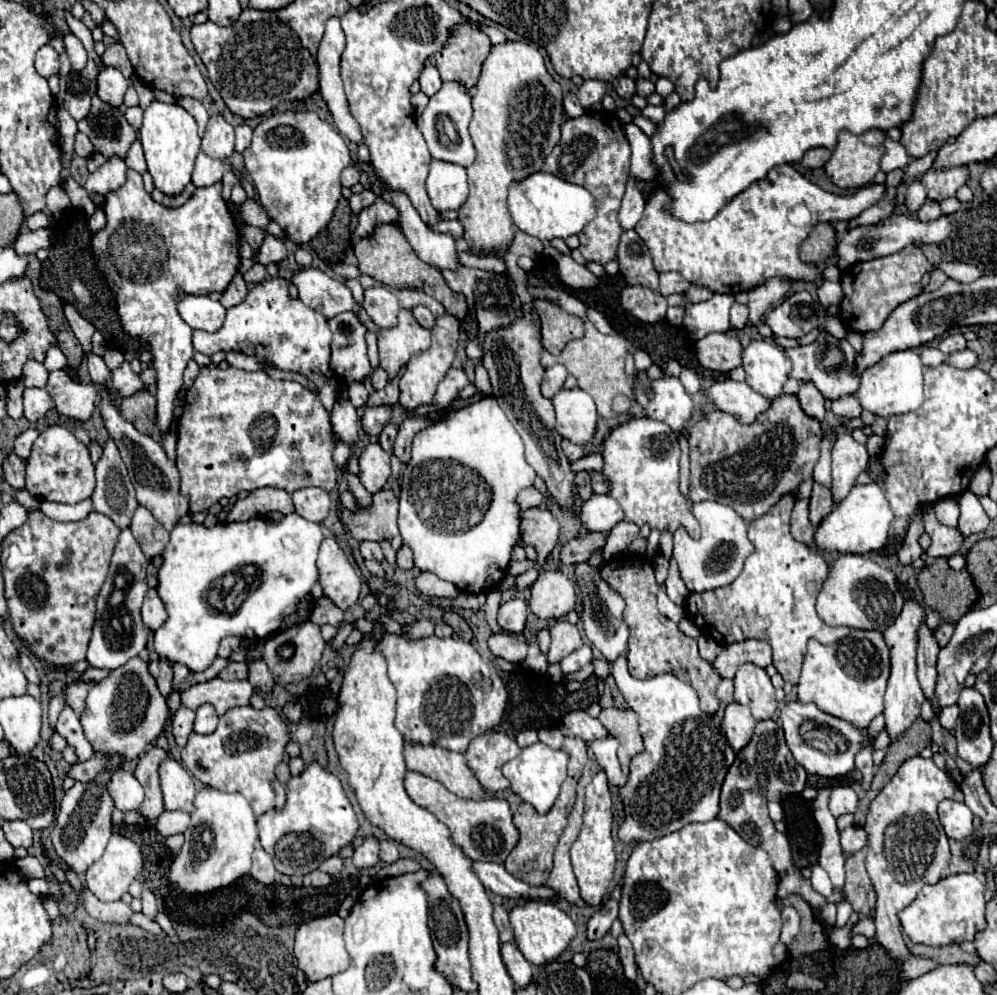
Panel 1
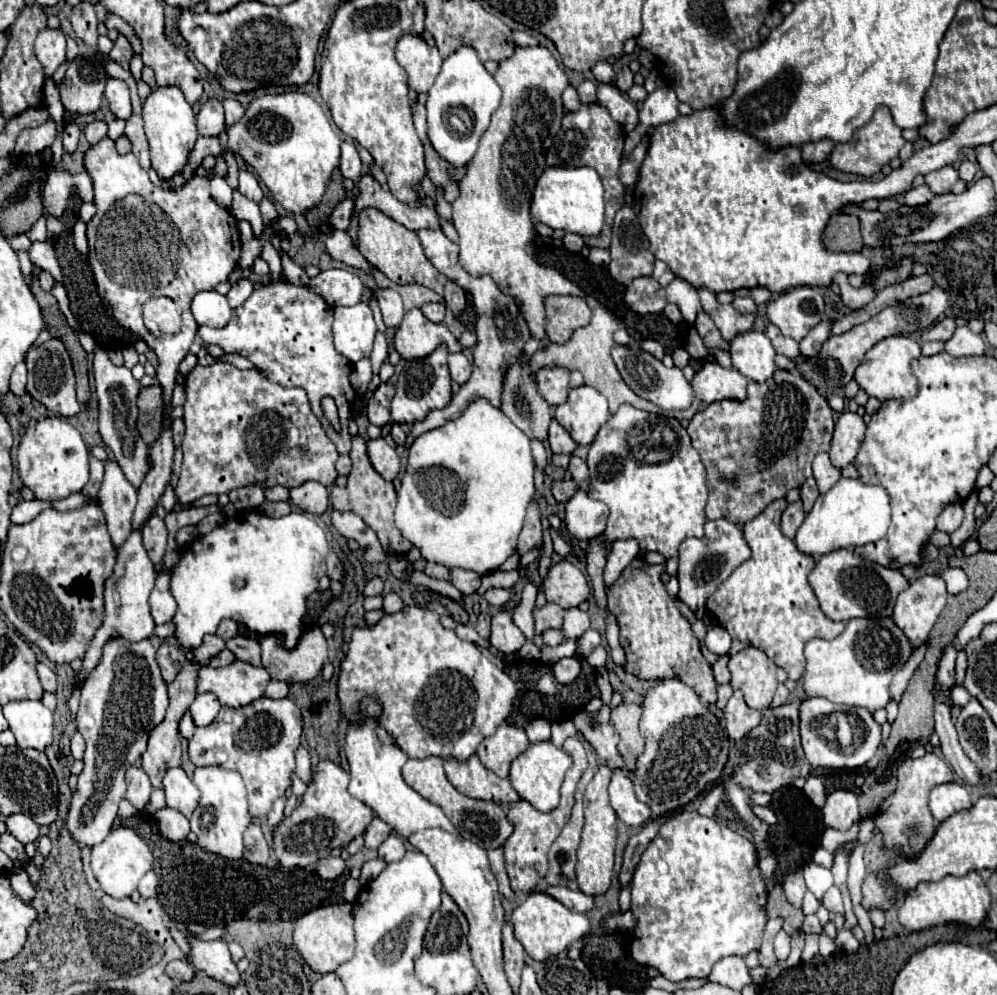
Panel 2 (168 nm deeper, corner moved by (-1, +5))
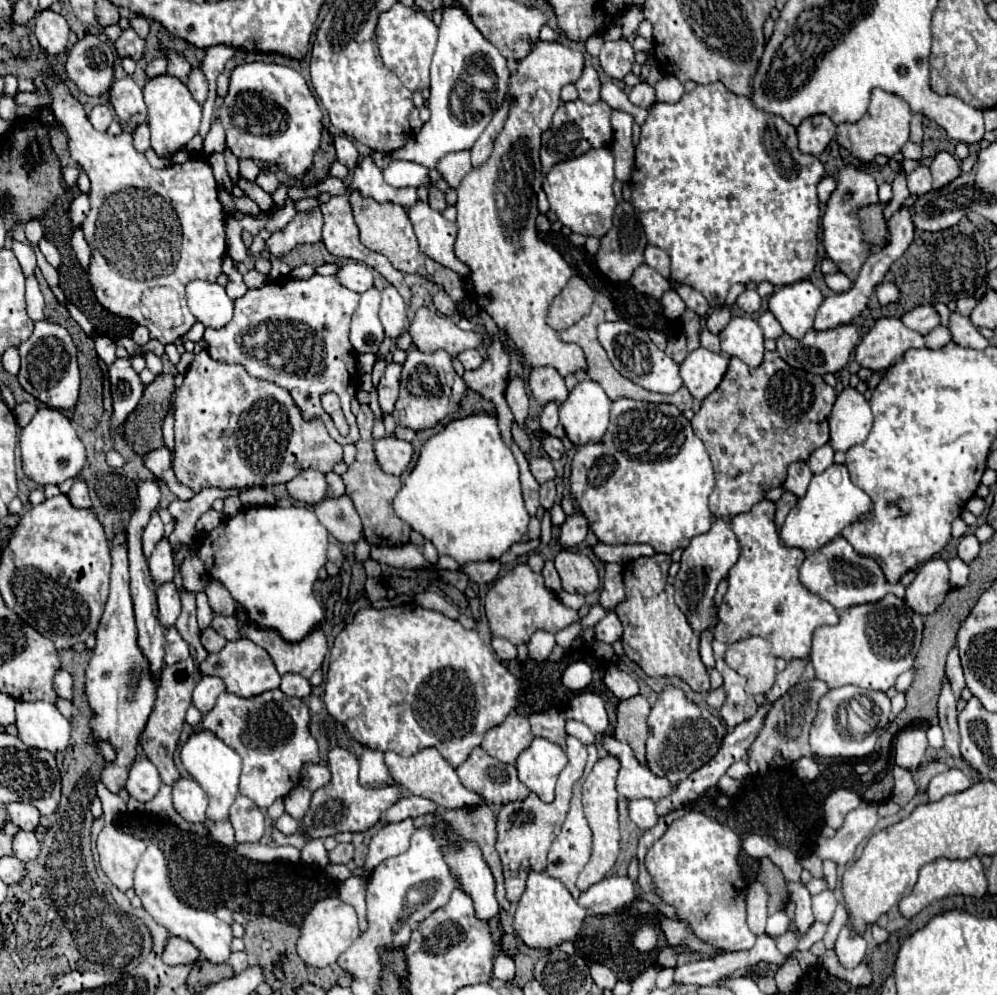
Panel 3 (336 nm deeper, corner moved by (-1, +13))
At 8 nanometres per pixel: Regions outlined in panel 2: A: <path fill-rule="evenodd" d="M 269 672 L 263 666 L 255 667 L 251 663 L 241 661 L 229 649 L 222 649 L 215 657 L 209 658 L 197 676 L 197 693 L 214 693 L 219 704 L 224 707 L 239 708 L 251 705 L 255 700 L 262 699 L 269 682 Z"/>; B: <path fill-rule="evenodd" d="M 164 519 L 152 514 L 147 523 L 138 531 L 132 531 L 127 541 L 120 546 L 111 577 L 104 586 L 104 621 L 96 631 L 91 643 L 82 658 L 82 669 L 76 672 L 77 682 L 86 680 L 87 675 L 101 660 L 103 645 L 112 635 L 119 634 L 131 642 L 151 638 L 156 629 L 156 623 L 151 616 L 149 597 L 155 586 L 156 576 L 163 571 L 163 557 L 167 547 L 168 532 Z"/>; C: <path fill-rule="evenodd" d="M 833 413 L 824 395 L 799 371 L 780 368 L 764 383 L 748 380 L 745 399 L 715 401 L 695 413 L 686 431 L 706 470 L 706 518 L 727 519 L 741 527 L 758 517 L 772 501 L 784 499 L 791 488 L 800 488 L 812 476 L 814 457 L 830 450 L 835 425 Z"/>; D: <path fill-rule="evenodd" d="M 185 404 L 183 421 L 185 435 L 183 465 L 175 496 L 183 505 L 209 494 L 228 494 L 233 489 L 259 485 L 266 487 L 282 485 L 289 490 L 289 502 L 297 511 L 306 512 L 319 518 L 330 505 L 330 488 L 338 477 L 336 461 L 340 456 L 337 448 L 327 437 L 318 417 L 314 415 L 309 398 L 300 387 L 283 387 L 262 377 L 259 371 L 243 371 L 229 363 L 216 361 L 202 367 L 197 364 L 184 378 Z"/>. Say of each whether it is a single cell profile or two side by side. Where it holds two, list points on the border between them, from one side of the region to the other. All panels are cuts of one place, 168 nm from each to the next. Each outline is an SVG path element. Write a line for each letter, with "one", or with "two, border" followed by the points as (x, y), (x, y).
A: two, border (235, 657), (223, 666), (213, 667), (208, 664)
B: two, border (140, 530), (142, 545), (148, 554), (155, 573)
C: one
D: two, border (328, 489), (318, 480), (309, 479), (289, 490)

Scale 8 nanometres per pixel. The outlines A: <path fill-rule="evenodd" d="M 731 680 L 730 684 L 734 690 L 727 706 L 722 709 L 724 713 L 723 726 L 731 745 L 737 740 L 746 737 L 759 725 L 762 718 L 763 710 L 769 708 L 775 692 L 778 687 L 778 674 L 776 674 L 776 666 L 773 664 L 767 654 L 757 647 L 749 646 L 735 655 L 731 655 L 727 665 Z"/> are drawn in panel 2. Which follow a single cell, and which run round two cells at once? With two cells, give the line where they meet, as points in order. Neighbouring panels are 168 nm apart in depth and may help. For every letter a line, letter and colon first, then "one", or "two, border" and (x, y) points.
A: two, border (734, 690), (738, 689), (742, 693), (743, 699), (750, 706), (761, 712)

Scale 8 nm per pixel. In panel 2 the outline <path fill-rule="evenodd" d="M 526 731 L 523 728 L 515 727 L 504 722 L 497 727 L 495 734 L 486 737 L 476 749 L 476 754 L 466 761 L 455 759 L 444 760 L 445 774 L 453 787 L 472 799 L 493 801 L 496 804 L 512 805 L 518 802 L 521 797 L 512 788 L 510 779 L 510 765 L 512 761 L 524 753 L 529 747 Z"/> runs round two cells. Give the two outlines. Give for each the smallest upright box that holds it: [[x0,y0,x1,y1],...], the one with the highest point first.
[[476,722,529,778],[444,754,521,805]]

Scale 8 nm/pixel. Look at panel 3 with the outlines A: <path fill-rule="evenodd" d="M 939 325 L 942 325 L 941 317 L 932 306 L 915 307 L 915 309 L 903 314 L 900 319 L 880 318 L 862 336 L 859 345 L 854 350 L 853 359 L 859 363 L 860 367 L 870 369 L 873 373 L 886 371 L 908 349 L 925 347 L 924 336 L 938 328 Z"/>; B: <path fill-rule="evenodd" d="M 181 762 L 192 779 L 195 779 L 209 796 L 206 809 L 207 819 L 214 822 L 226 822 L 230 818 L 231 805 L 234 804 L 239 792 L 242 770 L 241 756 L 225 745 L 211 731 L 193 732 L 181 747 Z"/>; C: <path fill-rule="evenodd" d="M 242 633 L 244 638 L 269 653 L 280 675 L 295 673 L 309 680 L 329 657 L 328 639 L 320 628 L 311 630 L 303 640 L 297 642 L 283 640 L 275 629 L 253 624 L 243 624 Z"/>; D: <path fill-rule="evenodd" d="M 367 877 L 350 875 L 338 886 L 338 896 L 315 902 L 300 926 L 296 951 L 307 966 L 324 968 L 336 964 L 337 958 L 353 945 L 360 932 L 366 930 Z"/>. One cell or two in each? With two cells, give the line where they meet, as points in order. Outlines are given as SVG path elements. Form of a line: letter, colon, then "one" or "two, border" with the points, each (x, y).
A: two, border (900, 318), (907, 326), (923, 336)
B: one
C: one
D: two, border (338, 895), (354, 909), (360, 931)

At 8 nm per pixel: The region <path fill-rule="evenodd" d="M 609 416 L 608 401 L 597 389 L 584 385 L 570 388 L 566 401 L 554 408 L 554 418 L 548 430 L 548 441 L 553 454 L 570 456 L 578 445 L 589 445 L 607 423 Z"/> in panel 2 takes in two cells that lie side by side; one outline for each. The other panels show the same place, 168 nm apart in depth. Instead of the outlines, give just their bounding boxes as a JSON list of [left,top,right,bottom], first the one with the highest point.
[[554,385,608,445],[547,418,578,456]]

